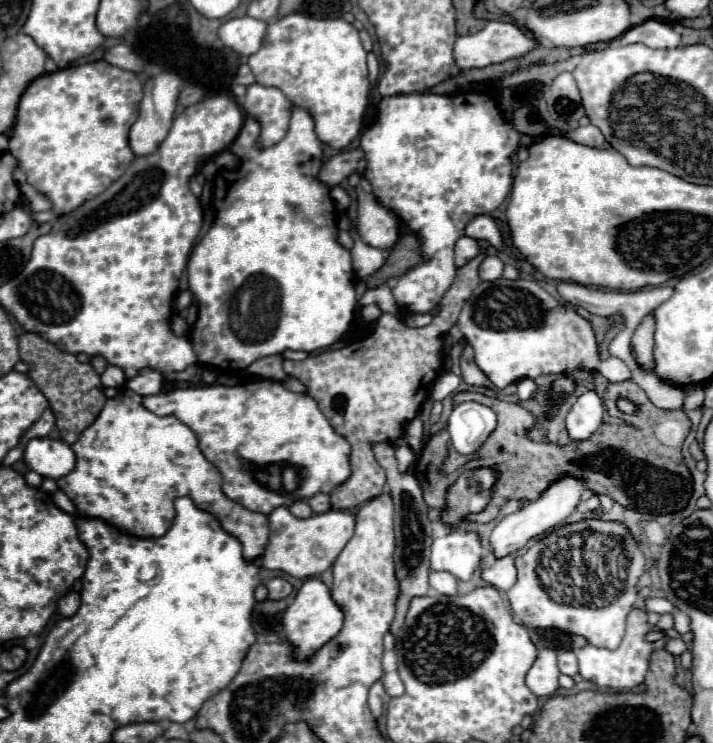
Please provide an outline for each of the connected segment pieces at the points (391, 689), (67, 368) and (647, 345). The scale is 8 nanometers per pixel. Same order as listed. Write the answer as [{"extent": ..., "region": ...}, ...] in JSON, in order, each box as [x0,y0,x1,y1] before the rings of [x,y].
[{"extent":[382,672,404,696],"region":[[[386,672],[382,676],[382,684],[384,684],[384,690],[390,696],[400,696],[404,692],[404,684],[402,684],[402,680],[400,680],[400,676],[396,672]]]},{"extent":[18,332,106,444],"region":[[[24,332],[18,338],[18,348],[20,348],[20,360],[30,366],[28,376],[32,376],[32,382],[40,388],[40,392],[48,398],[50,408],[56,414],[56,428],[58,434],[64,442],[74,444],[80,434],[98,418],[106,396],[104,388],[100,388],[100,376],[94,372],[92,364],[78,362],[74,354],[66,354],[58,350],[54,344],[46,342],[44,338]]]},{"extent":[632,316,654,368],"region":[[[654,316],[642,318],[640,326],[632,336],[632,352],[642,368],[652,368],[652,346],[654,346]]]}]

